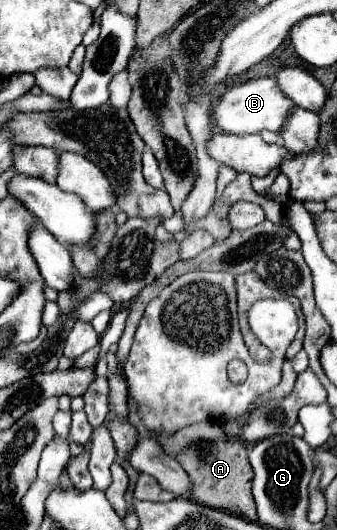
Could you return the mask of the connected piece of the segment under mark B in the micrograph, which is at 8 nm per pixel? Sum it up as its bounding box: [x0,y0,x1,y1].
[213,77,295,135]

